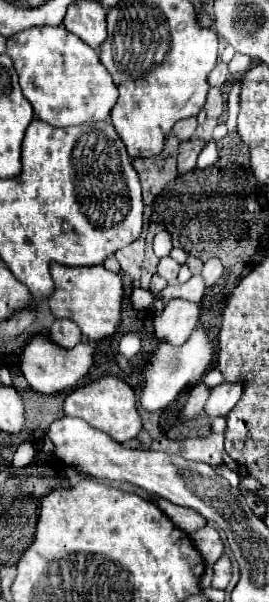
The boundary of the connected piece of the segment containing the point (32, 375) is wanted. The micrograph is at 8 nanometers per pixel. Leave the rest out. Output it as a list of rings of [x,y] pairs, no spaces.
[[[34,335],[28,345],[22,349],[20,353],[20,371],[24,373],[26,381],[44,395],[52,395],[64,389],[74,387],[82,377],[86,377],[86,373],[92,369],[94,365],[94,353],[96,347],[94,345],[86,345],[86,343],[78,343],[74,349],[62,349],[58,345],[54,345],[48,337],[44,335]]]

